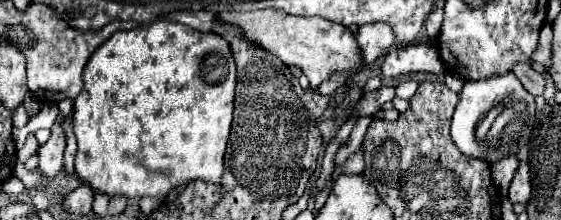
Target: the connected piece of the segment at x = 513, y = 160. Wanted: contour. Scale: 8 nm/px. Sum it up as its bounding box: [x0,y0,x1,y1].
[492,156,518,196]

